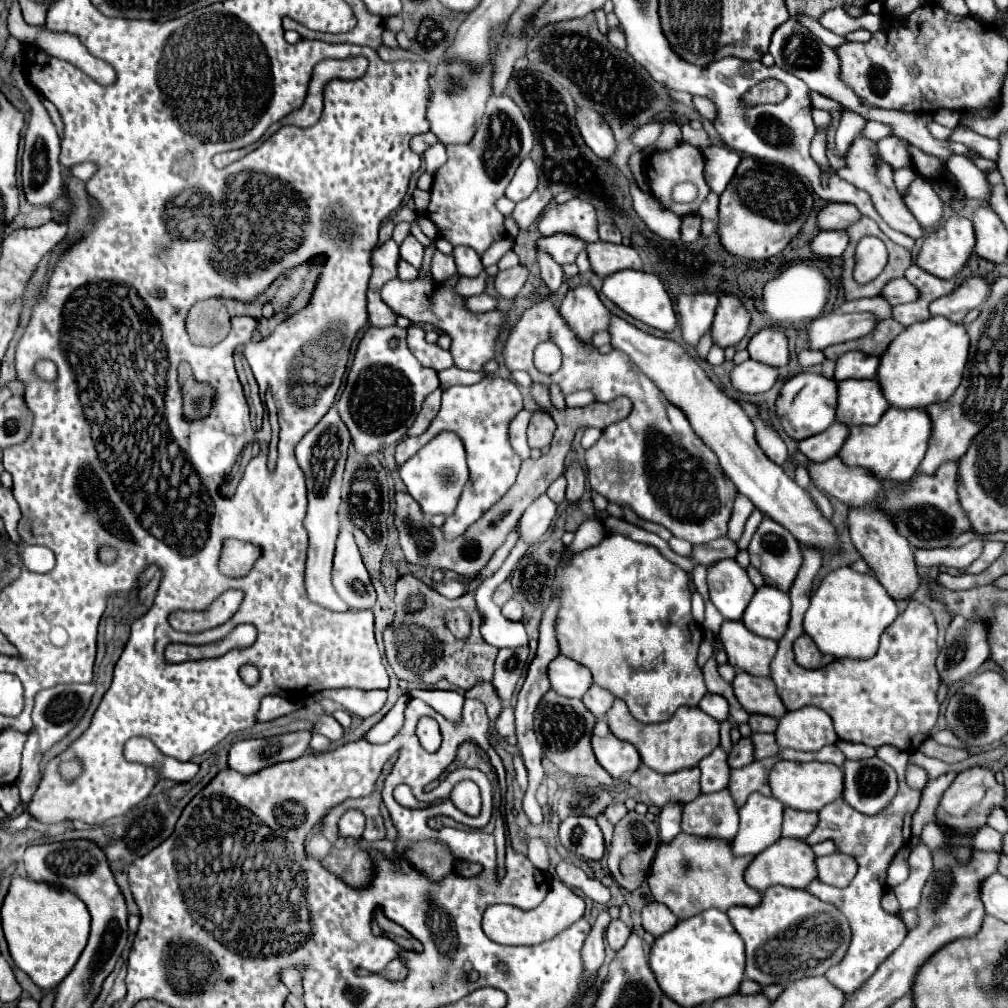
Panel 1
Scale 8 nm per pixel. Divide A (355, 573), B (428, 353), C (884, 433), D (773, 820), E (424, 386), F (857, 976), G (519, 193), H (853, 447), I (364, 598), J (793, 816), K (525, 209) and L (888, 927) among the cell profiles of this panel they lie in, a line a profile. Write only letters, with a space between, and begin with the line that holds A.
A I
B
C H
D
E
F L
G
J
K

